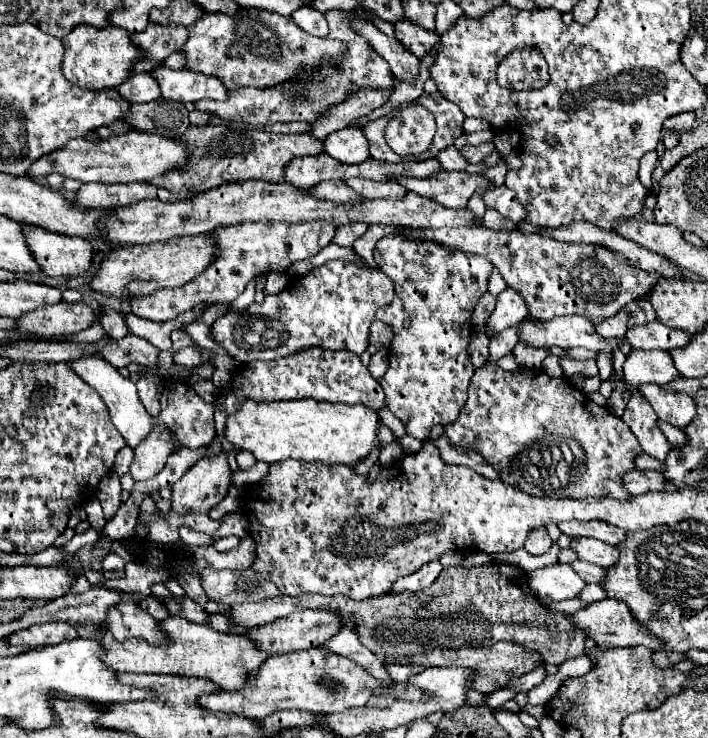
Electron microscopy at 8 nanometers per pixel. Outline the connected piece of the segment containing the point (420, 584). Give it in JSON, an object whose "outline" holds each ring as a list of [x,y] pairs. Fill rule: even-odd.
{"outline":[[[432,561],[428,565],[422,565],[414,575],[408,575],[404,579],[398,579],[390,587],[390,591],[386,591],[386,593],[402,593],[402,591],[408,591],[408,589],[412,589],[412,591],[424,589],[424,587],[428,587],[440,575],[440,571],[442,571],[440,561]]]}

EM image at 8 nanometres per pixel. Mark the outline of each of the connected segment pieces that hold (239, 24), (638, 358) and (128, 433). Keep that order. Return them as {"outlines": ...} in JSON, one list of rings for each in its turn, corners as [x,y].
{"outlines":[[[[240,9],[236,17],[228,17],[226,13],[204,13],[196,25],[190,25],[190,37],[184,45],[186,53],[186,69],[200,71],[204,75],[214,75],[228,89],[240,89],[240,87],[272,87],[284,77],[294,77],[296,73],[308,73],[308,69],[314,69],[318,63],[332,63],[336,53],[340,53],[344,45],[340,41],[328,41],[314,35],[304,33],[290,17],[280,17],[278,13],[268,13],[262,9]]],[[[632,349],[624,363],[624,377],[632,385],[642,385],[642,383],[666,385],[670,381],[680,379],[680,373],[674,367],[670,353]]],[[[96,355],[78,357],[74,361],[68,361],[68,365],[78,377],[82,377],[90,387],[94,387],[96,393],[102,397],[102,401],[106,403],[106,407],[110,411],[112,423],[122,433],[126,443],[130,447],[138,447],[144,441],[144,437],[150,433],[150,429],[152,429],[152,417],[144,411],[144,407],[142,407],[142,403],[138,399],[138,393],[136,393],[136,385],[130,379],[124,379],[114,369],[114,365],[108,365],[108,361],[104,361],[100,355],[98,357]]]]}

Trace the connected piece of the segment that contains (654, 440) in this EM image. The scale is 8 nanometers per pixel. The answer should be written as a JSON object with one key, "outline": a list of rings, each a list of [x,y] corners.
{"outline":[[[640,393],[632,395],[632,399],[626,405],[626,411],[622,415],[622,421],[628,423],[630,431],[638,437],[638,443],[644,453],[656,457],[658,461],[664,461],[664,457],[668,455],[668,449],[672,445],[658,429],[658,417],[656,417],[654,409],[648,405],[648,401]]]}

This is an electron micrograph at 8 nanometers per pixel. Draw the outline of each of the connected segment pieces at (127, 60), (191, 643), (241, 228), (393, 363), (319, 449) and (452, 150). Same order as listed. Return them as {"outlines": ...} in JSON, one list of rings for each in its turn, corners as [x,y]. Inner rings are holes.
{"outlines":[[[[76,25],[76,29],[72,29],[72,33],[62,39],[62,43],[66,47],[66,55],[62,61],[64,75],[74,85],[92,91],[120,87],[130,77],[134,63],[146,57],[142,49],[132,45],[130,33],[114,25],[108,25],[104,29],[96,29],[92,25]]],[[[168,617],[162,621],[164,631],[170,635],[168,647],[144,645],[144,641],[110,641],[104,645],[108,649],[108,665],[120,669],[120,673],[164,673],[164,675],[184,675],[184,677],[204,677],[222,689],[244,689],[248,677],[254,675],[260,665],[270,657],[258,649],[250,637],[214,631],[212,627],[192,625],[182,617]]],[[[324,219],[304,221],[296,225],[280,221],[246,221],[220,227],[214,231],[214,237],[222,255],[208,269],[204,269],[204,273],[182,287],[160,289],[148,297],[136,297],[130,303],[132,313],[152,321],[168,321],[198,303],[230,303],[244,291],[246,283],[262,271],[286,271],[288,265],[322,251],[334,239],[336,229],[336,223]]],[[[400,235],[382,237],[374,249],[374,261],[380,265],[380,269],[384,269],[384,273],[388,273],[388,277],[392,277],[396,291],[394,301],[376,311],[376,319],[390,325],[394,333],[394,339],[388,347],[388,371],[380,385],[386,393],[388,409],[404,423],[406,433],[426,441],[434,425],[452,423],[466,403],[466,389],[474,373],[474,365],[468,357],[468,345],[474,331],[470,319],[480,297],[486,293],[488,277],[494,265],[482,255],[472,255],[456,249],[450,251],[432,243],[416,243]]],[[[292,399],[292,401],[272,401],[260,403],[246,401],[232,417],[226,419],[226,439],[236,449],[246,449],[256,455],[258,461],[276,463],[284,459],[300,459],[300,461],[322,461],[326,465],[342,463],[342,465],[356,465],[358,461],[366,459],[374,449],[382,449],[378,429],[382,427],[380,415],[366,405],[328,405],[326,401],[312,401],[312,399]]],[[[448,147],[436,155],[436,159],[444,165],[446,171],[460,171],[466,169],[470,163],[462,157],[462,153],[456,147]]]]}

